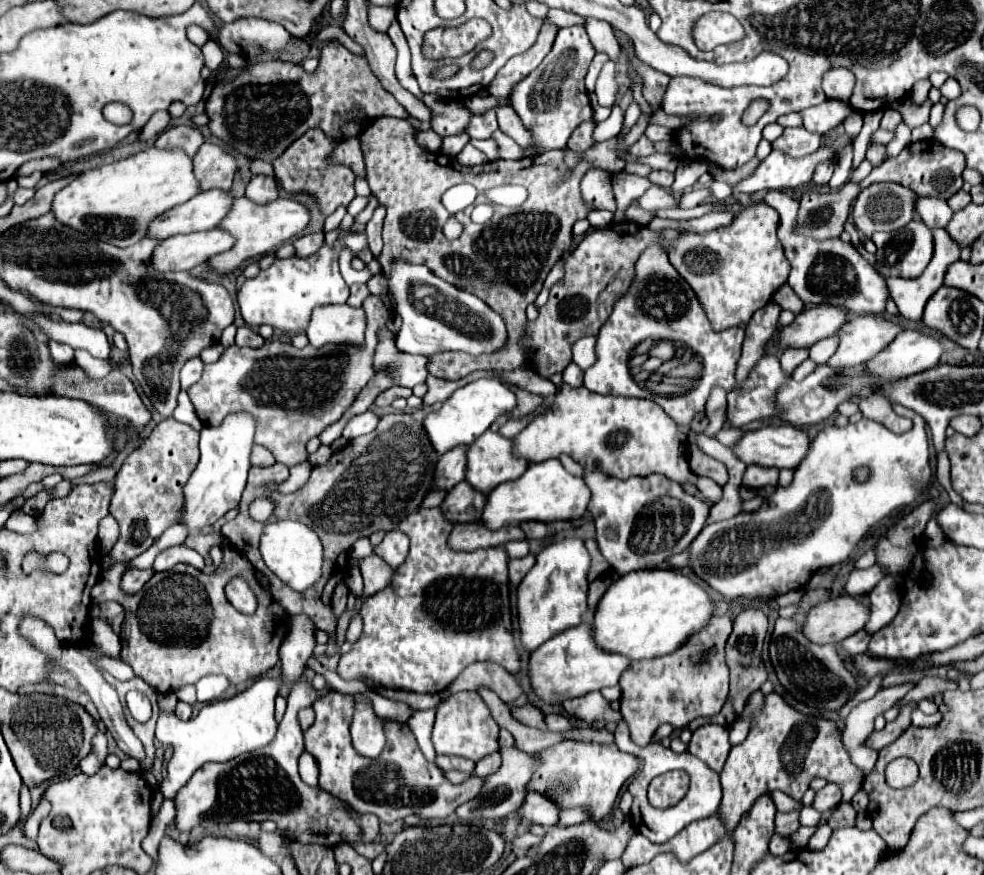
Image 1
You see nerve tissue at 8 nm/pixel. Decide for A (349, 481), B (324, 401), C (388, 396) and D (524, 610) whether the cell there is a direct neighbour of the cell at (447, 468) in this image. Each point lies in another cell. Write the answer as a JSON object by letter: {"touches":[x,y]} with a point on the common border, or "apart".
{"A":{"touches":[433,474]},"B":"apart","C":"apart","D":"apart"}

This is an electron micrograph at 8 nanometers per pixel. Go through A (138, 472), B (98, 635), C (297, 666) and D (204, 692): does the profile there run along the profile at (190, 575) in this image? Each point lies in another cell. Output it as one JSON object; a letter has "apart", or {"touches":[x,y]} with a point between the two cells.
{"A":{"touches":[116,562]},"B":{"touches":[121,646]},"C":{"touches":[283,638]},"D":{"touches":[216,674]}}

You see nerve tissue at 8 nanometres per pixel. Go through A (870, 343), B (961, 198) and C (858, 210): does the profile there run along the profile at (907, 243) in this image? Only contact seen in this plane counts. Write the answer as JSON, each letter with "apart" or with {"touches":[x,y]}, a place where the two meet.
{"A":"apart","B":"apart","C":{"touches":[890,230]}}

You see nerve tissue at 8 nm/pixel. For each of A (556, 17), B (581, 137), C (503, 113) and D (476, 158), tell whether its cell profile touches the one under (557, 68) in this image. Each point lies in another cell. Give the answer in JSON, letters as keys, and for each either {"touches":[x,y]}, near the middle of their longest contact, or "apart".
{"A":{"touches":[572,25]},"B":{"touches":[576,128]},"C":{"touches":[515,111]},"D":"apart"}

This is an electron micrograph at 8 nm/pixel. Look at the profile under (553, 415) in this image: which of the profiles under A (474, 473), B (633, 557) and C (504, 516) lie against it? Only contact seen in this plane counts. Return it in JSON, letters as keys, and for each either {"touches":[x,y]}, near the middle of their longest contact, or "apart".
{"A":{"touches":[517,455]},"B":{"touches":[634,475]},"C":{"touches":[543,460]}}

